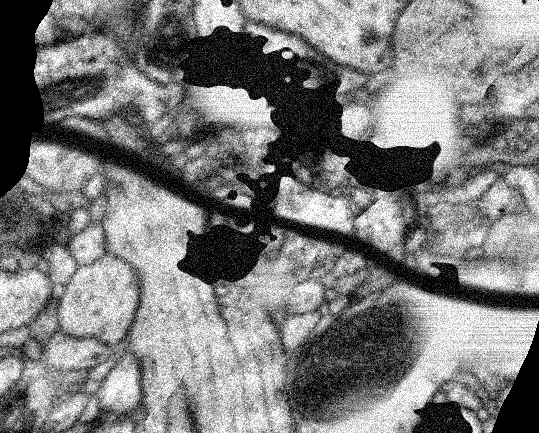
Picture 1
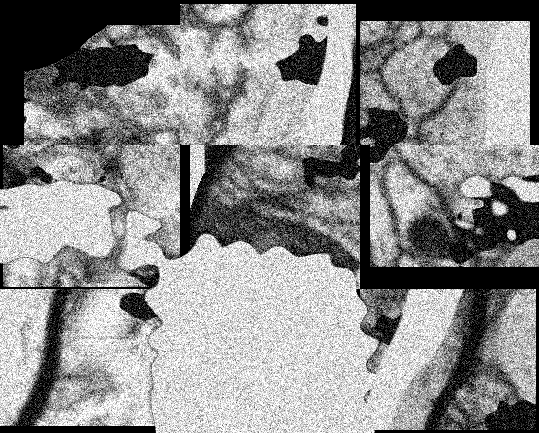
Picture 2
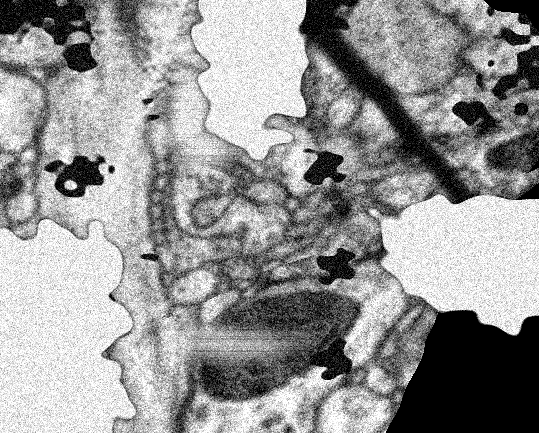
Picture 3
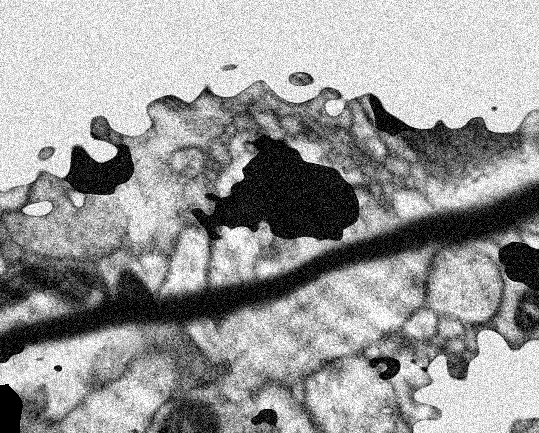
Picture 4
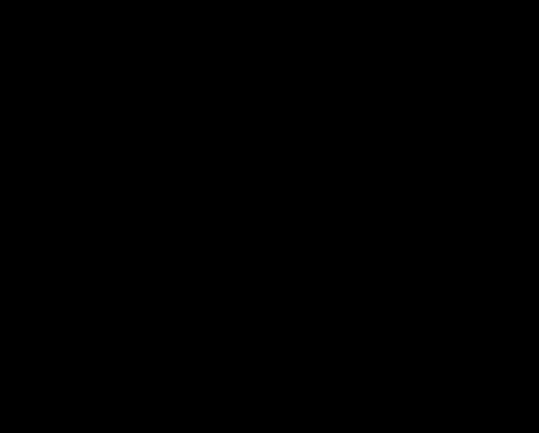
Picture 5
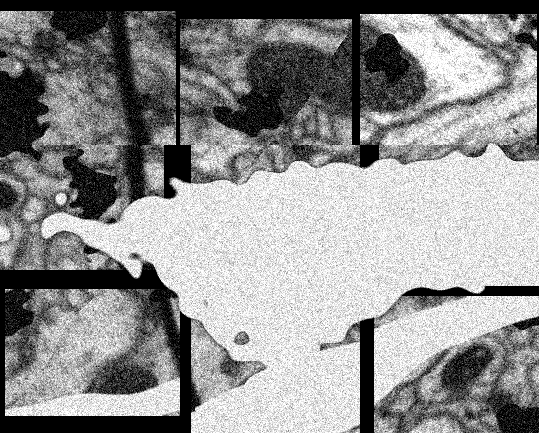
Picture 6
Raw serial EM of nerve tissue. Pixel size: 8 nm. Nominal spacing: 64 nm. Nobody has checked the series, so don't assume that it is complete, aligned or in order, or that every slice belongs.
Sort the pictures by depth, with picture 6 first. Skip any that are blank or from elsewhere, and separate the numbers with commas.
6, 4, 3, 2, 1

